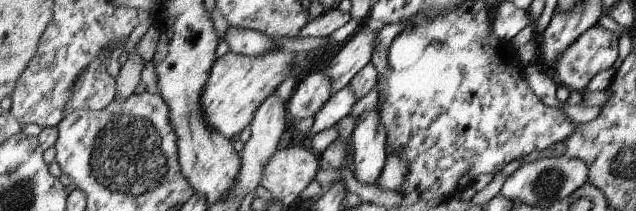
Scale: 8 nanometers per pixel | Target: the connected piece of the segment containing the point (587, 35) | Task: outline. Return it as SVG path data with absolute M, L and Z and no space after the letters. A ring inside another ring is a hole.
M599 24L593 25L573 45L569 45L567 51L563 51L565 55L559 55L559 59L557 59L554 67L555 73L557 73L557 79L570 92L577 91L583 93L588 87L588 84L601 71L612 68L617 58L620 57L619 51L620 39L618 35Z

